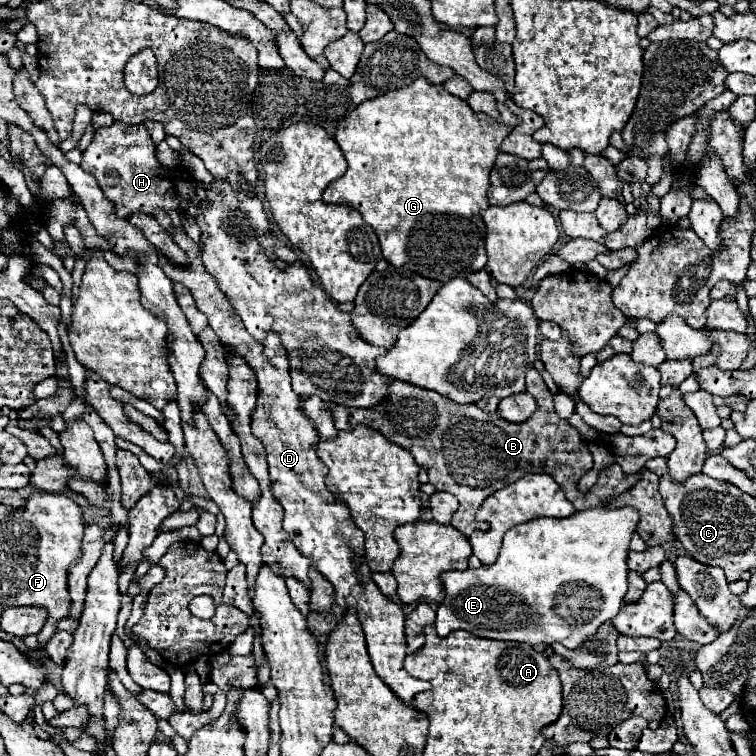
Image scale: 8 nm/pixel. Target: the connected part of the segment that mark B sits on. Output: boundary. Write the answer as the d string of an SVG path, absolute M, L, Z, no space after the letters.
M532 368L526 376L526 391L534 397L538 408L534 416L522 424L506 422L498 414L486 414L476 404L454 404L454 400L446 400L446 396L438 396L438 392L430 392L428 388L418 388L402 380L390 380L386 400L374 408L364 410L334 406L330 412L338 430L354 430L354 426L364 424L380 430L386 440L406 448L414 460L426 468L428 480L436 490L450 492L458 498L460 508L454 512L450 524L464 536L470 536L472 530L476 530L474 514L480 504L490 494L528 472L546 472L554 476L576 510L602 506L612 496L626 492L636 484L640 478L638 474L626 474L618 464L612 464L602 470L602 476L598 476L592 490L582 494L578 490L578 480L592 468L588 442L568 420L556 414L554 396L548 392L548 386L536 368Z

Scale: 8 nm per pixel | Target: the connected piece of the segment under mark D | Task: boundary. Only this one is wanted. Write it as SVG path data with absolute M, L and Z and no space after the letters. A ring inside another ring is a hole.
M178 226L172 228L172 238L186 252L190 264L186 264L186 268L174 268L174 264L166 264L166 260L162 260L162 252L158 252L158 262L162 264L162 270L168 278L184 284L192 292L196 306L208 316L210 328L218 334L220 342L224 344L228 358L244 358L244 362L256 374L258 400L252 412L252 434L266 448L272 492L276 500L284 506L286 532L290 534L296 548L314 564L314 568L318 568L318 572L322 572L322 576L326 576L332 582L336 590L336 604L342 608L354 608L358 612L366 634L368 654L376 674L394 690L394 694L402 702L410 704L414 694L430 690L430 684L410 676L404 670L402 662L406 658L408 648L404 634L404 612L396 602L388 600L374 584L370 568L364 562L364 534L352 522L348 506L344 502L338 502L324 484L328 468L316 454L316 444L320 438L314 424L300 410L302 400L292 390L290 364L286 350L278 340L278 334L268 332L264 340L254 340L250 332L246 332L238 312L234 312L234 306L230 306L230 300L222 296L222 290L218 288L214 276L206 272L200 260L198 244L184 232L184 228Z

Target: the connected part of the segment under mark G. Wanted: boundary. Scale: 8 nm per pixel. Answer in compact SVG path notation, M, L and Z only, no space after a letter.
M426 78L352 106L342 122L340 106L352 104L326 104L326 130L332 132L332 126L338 126L334 140L344 152L348 170L324 190L322 200L356 208L378 234L382 256L392 266L406 266L438 282L448 282L456 276L468 278L482 270L486 266L486 226L480 210L488 206L488 176L500 144L512 128L474 112L466 100L452 96L442 86L430 84Z

